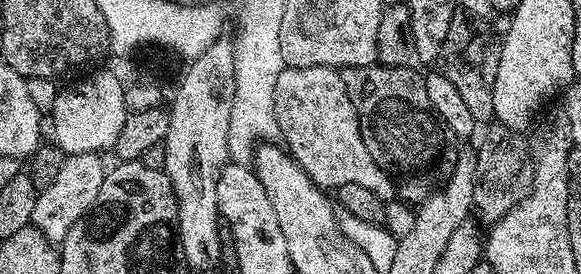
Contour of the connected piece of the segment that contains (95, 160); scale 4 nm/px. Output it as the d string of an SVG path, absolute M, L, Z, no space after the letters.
M96 153L68 154L63 167L59 167L55 183L38 192L31 225L48 241L54 243L64 241L67 231L71 231L77 220L88 213L95 199L99 199L99 187L103 187L103 179L107 172L107 165L104 165L101 159Z

